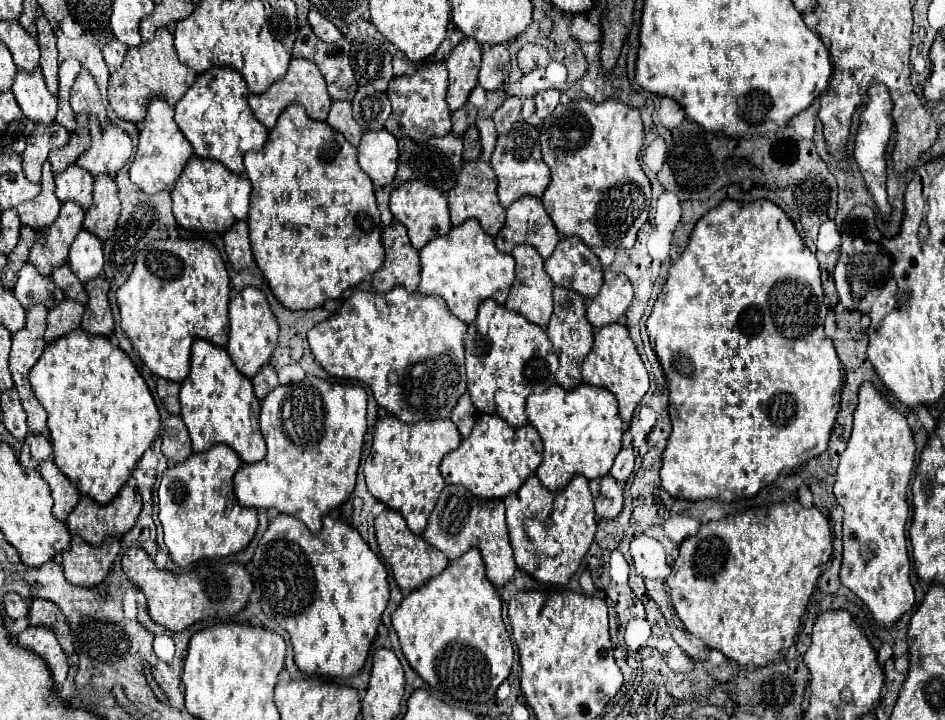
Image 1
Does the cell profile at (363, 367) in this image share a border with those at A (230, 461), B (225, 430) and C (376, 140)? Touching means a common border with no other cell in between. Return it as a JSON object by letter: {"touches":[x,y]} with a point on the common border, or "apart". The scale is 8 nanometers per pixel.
{"A":"apart","B":"apart","C":"apart"}

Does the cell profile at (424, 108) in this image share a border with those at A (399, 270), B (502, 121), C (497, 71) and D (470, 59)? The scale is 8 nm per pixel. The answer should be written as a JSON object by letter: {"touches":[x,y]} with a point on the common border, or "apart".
{"A":"apart","B":"apart","C":"apart","D":{"touches":[446,88]}}

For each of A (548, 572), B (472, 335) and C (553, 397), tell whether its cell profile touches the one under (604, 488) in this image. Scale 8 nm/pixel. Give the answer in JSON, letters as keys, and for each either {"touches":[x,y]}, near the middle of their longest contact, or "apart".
{"A":{"touches":[592,500]},"B":"apart","C":{"touches":[599,477]}}

